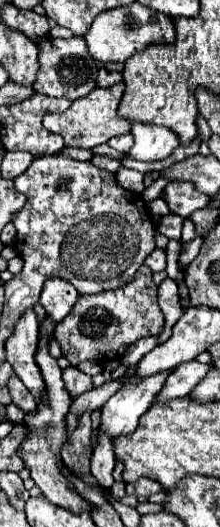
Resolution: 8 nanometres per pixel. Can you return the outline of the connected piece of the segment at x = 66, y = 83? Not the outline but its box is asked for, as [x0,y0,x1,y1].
[33,37,97,101]

